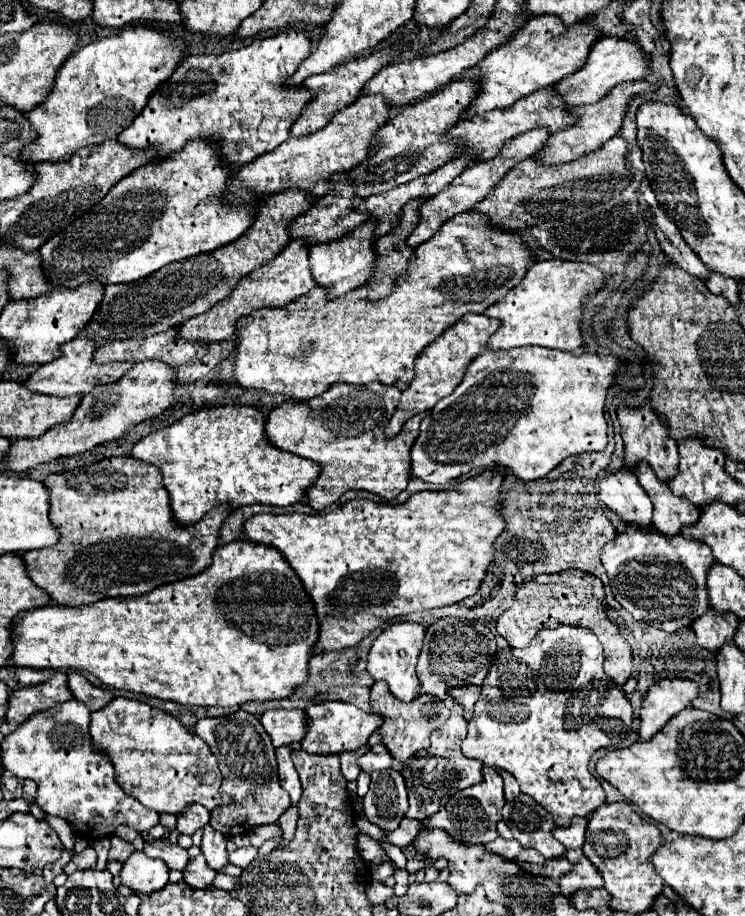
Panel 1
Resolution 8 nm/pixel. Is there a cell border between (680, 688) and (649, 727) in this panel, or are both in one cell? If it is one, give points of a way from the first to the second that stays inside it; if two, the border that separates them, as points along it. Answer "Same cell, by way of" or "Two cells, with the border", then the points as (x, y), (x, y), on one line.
Same cell, by way of (659, 707)

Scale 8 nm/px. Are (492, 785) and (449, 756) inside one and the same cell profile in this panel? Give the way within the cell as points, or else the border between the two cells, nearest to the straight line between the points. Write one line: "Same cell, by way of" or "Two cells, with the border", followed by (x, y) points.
Two cells, with the border (478, 784), (484, 780), (484, 776), (482, 773), (483, 765)

